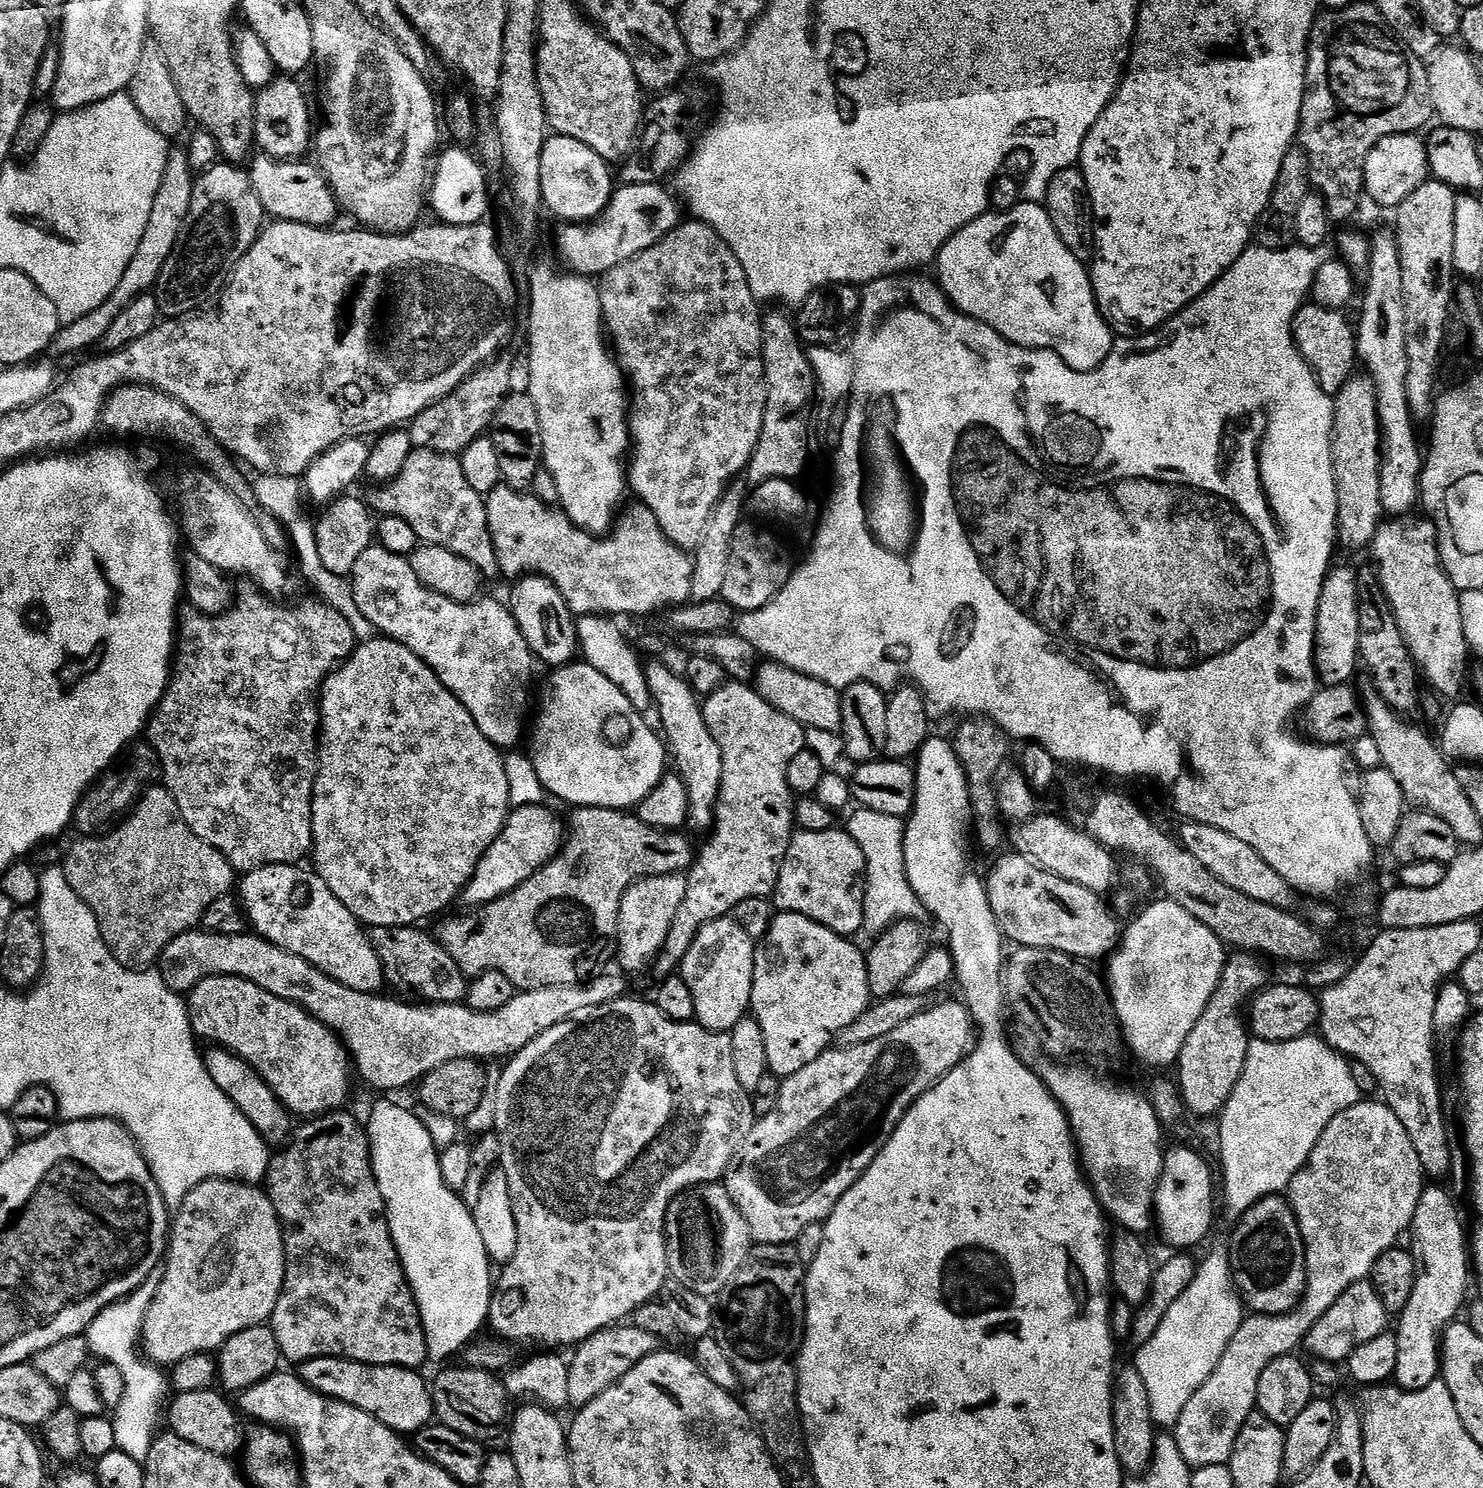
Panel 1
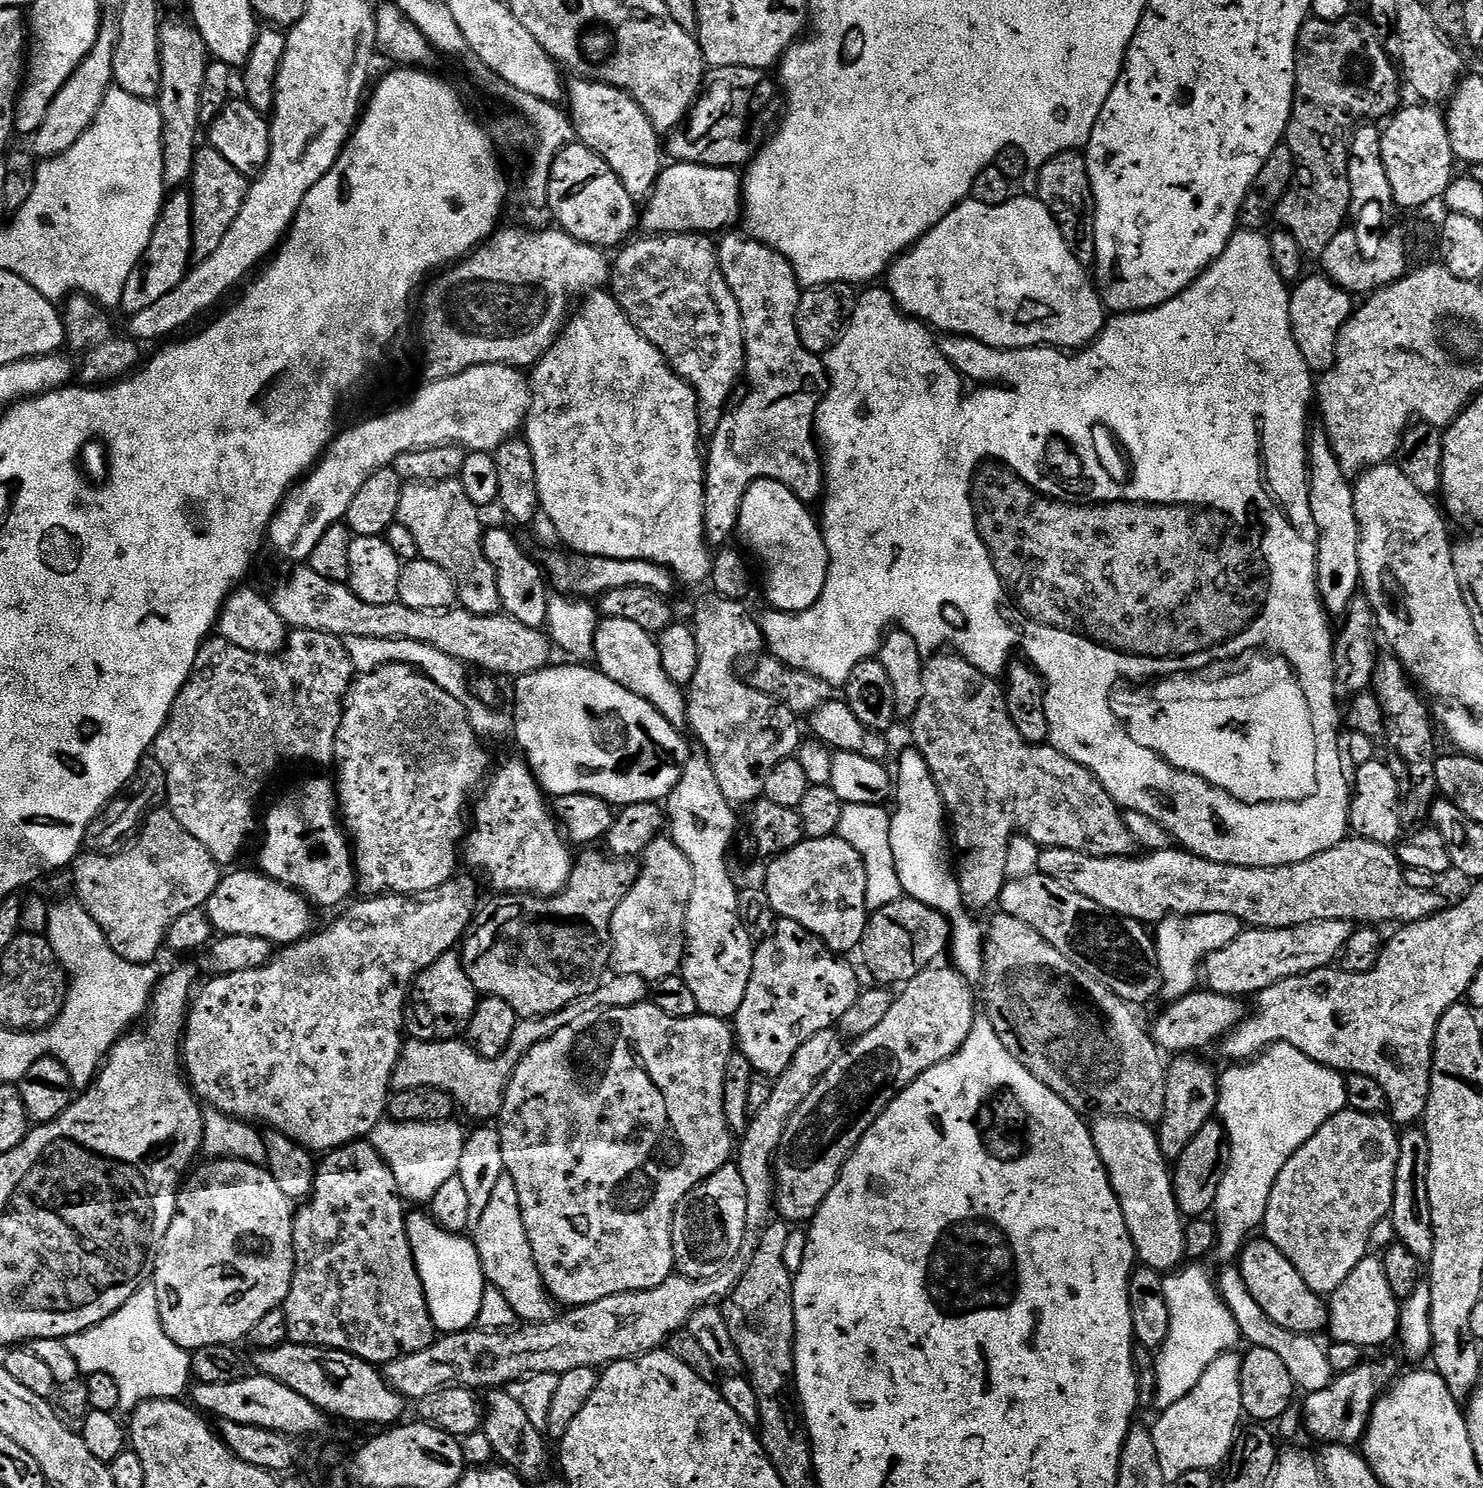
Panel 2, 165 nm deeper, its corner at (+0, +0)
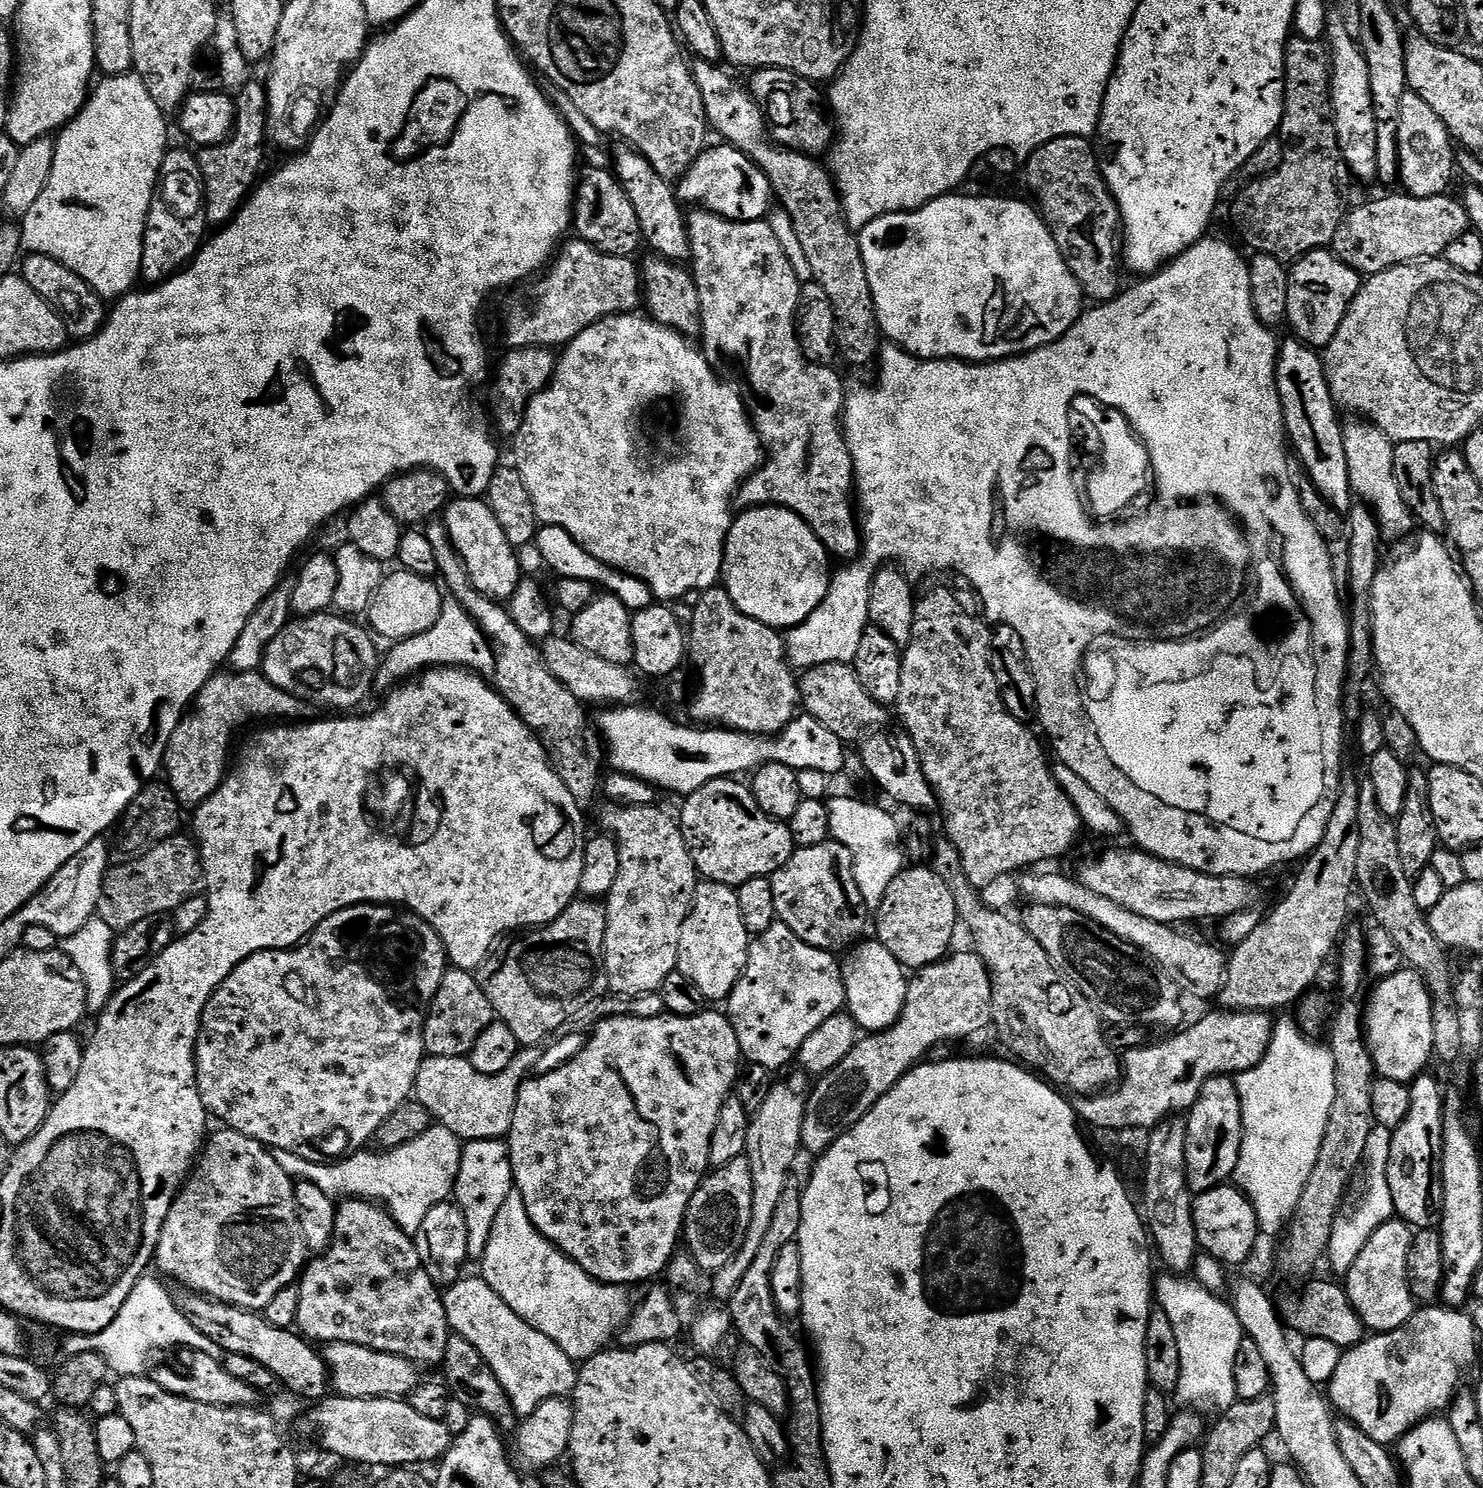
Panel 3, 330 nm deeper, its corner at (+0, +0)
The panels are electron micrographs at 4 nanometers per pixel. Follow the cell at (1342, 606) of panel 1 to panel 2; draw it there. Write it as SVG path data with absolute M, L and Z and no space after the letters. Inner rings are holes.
M1316 430L1310 436L1310 463L1308 465L1308 493L1310 512L1316 523L1316 585L1320 600L1329 617L1344 618L1348 607L1358 596L1360 583L1360 527L1358 514L1354 514L1354 484L1348 473L1342 470L1328 436Z

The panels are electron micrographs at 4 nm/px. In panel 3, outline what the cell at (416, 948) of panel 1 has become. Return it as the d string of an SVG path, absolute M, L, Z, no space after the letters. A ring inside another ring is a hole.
M449 967L442 978L442 986L438 986L438 994L426 1008L424 1017L425 1053L438 1058L467 1057L468 1053L472 1051L474 1042L478 1042L478 1034L482 1034L482 1030L486 1030L486 1026L490 1026L493 1019L494 1013L490 1006L490 998L486 998L479 979L466 970Z

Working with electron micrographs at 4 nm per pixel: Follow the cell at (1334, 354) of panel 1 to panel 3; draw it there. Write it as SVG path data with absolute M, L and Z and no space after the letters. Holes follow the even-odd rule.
M1321 250L1308 252L1301 260L1295 261L1288 273L1288 281L1290 302L1286 324L1287 327L1292 327L1291 335L1310 348L1327 348L1334 334L1338 334L1342 318L1346 318L1354 298L1360 293L1361 273L1346 266L1346 262L1339 260L1335 252Z

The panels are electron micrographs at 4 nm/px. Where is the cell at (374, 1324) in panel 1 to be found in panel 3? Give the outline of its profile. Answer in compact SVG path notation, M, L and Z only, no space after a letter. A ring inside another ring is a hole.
M349 1198L337 1207L336 1221L334 1222L334 1234L330 1246L325 1252L313 1255L307 1261L306 1267L303 1269L302 1275L298 1280L300 1293L298 1294L298 1322L296 1328L299 1335L307 1338L309 1341L317 1342L321 1340L321 1345L327 1346L334 1342L350 1342L354 1346L366 1346L370 1350L378 1350L386 1354L394 1354L406 1358L412 1364L423 1366L425 1369L443 1365L446 1358L446 1342L450 1335L448 1327L446 1306L444 1305L444 1297L441 1289L430 1278L430 1274L426 1274L426 1270L422 1266L422 1258L418 1258L418 1250L413 1237L407 1236L405 1232L399 1228L394 1222L394 1218L389 1214L387 1208L370 1200L358 1200Z

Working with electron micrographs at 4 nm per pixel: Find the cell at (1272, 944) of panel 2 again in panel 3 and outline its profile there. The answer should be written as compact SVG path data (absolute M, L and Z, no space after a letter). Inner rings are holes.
M1056 872L1028 875L1032 874L1021 875L1019 882L1021 893L1025 897L1029 896L1029 901L1062 906L1066 910L1078 910L1078 914L1098 922L1098 926L1110 930L1110 934L1118 934L1122 942L1133 944L1138 950L1142 950L1156 967L1161 968L1176 983L1181 993L1188 995L1189 992L1200 1000L1212 1000L1223 987L1229 957L1222 949L1215 948L1204 940L1187 936L1179 927L1142 918L1142 914L1133 914L1131 910L1126 910L1126 906L1118 906L1118 902L1110 902L1110 898L1102 898L1102 894L1086 890L1086 886L1082 886L1079 879L1072 877L1071 880L1070 877L1059 876Z

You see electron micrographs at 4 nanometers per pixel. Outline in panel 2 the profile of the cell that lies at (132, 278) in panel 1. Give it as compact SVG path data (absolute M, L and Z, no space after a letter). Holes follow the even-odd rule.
M165 19L160 26L160 65L162 82L158 107L162 114L162 166L164 187L180 190L191 181L198 141L202 136L199 106L202 99L203 80L210 63L208 47L202 42L200 31L191 23Z

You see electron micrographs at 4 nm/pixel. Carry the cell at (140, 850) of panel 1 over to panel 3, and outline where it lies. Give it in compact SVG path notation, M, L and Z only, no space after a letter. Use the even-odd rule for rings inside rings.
M184 834L171 836L162 843L155 844L148 851L141 852L136 859L109 867L108 877L102 886L102 898L96 907L99 920L106 922L106 926L110 926L113 933L119 934L125 928L134 926L134 922L142 922L142 918L147 916L175 913L176 908L182 906L182 902L201 895L204 883L204 867L200 861L200 849L189 837L188 840Z

